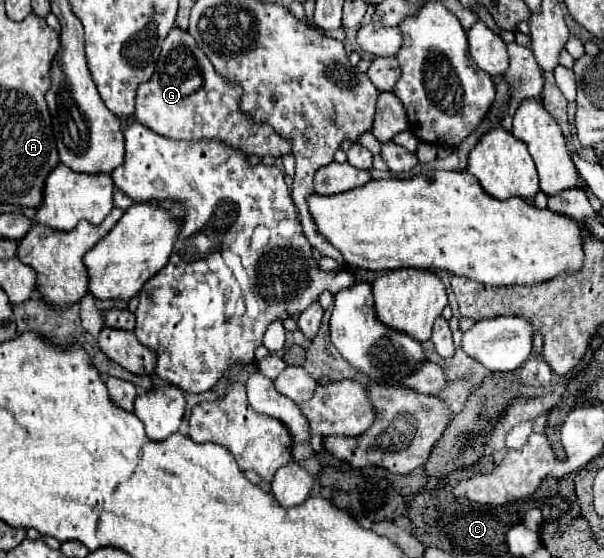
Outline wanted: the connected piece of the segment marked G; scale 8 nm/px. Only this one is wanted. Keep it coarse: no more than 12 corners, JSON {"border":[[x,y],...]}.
{"border":[[173,28],[135,120],[171,140],[245,154],[291,142],[243,114],[241,86]]}

